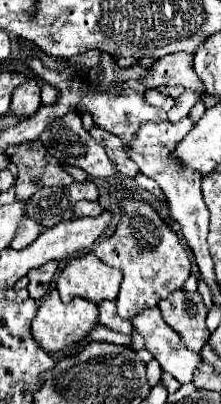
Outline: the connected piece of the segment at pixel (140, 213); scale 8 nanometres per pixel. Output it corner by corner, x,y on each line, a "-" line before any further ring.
123,200
123,216
113,232
113,236
103,238
93,254
107,266
119,268
123,272
121,290
117,296
119,316
125,320
135,318
145,308
157,306
171,292
181,290
191,274
191,262
187,250
183,250
179,236
159,218
159,214
141,200

